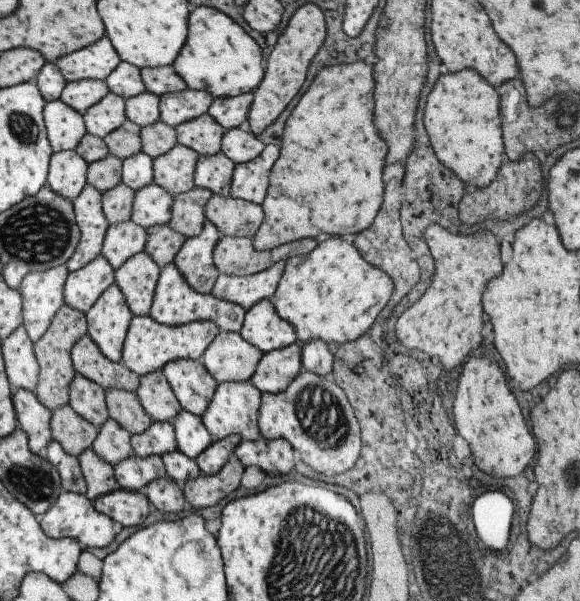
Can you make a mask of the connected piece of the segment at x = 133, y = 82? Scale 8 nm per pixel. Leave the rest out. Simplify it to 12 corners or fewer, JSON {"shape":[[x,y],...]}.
{"shape":[[121,61],[105,80],[125,100],[147,91],[141,69]]}

